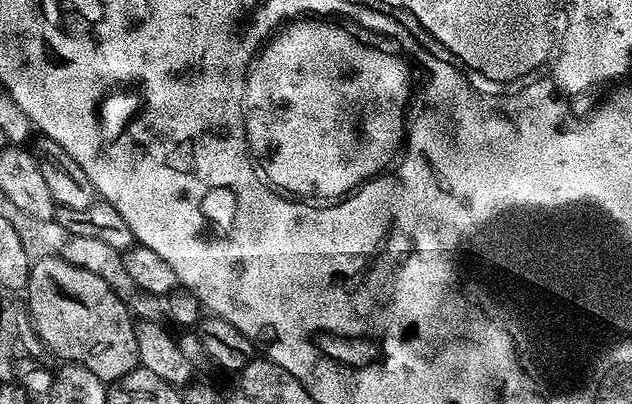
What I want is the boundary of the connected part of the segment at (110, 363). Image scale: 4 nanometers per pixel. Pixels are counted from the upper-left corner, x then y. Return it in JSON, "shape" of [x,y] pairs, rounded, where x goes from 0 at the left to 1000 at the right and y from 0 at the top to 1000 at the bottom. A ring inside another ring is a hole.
{"shape":[[[81,631],[74,641],[62,641],[47,663],[47,700],[38,723],[40,738],[47,738],[44,767],[54,817],[60,822],[68,861],[74,871],[93,879],[98,894],[122,903],[152,923],[152,933],[172,953],[204,918],[220,906],[218,837],[212,822],[214,782],[204,760],[177,725],[177,715],[152,676],[139,676],[120,656],[108,656],[100,641]]]}

